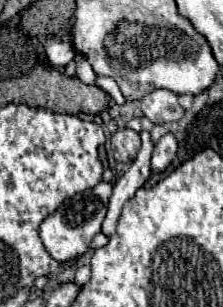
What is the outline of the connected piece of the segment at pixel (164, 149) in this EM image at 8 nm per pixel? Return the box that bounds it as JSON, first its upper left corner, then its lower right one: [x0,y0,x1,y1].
[151,133,177,171]

